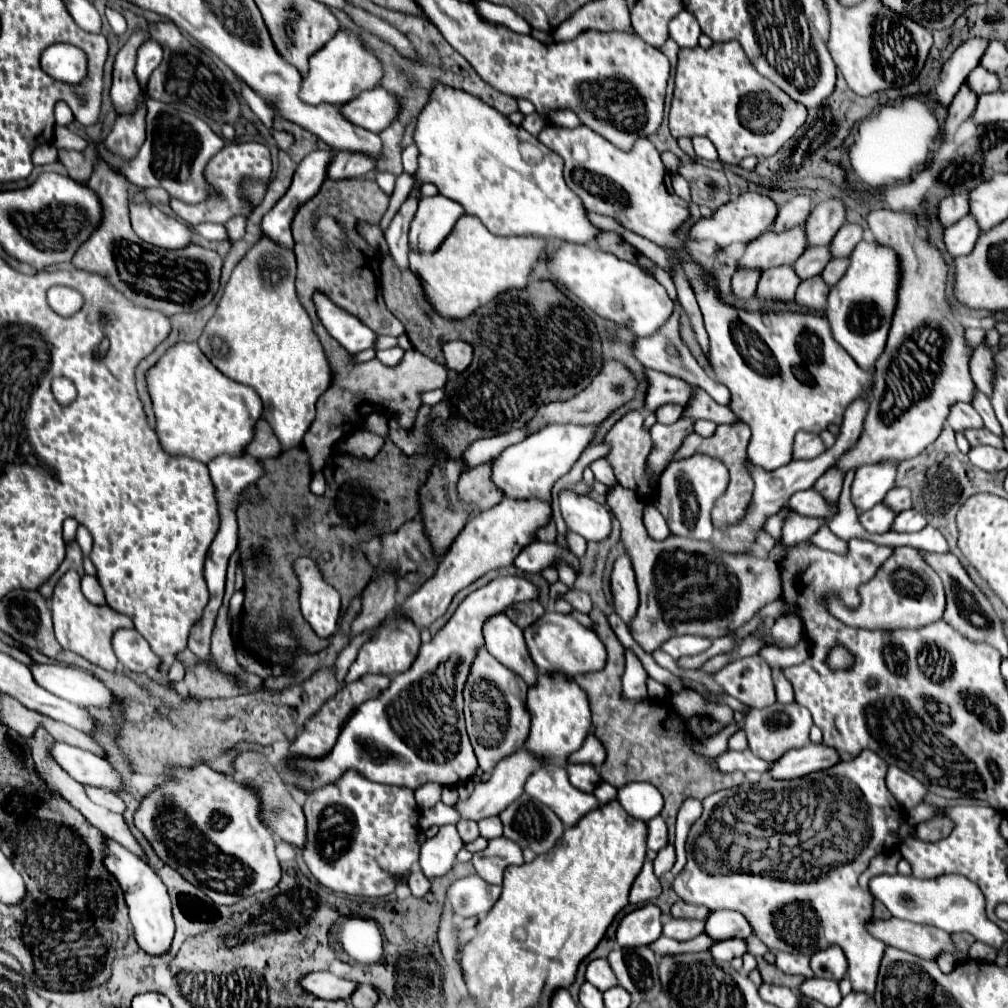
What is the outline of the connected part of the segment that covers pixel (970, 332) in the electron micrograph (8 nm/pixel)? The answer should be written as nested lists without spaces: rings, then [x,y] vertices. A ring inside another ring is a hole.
[[[965,328],[965,342],[969,346],[969,350],[973,352],[975,346],[979,346],[985,338],[985,330],[979,330],[979,328]]]

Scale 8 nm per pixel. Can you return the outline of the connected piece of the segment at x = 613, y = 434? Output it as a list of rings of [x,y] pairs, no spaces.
[[[631,410],[625,416],[621,416],[621,420],[605,434],[603,442],[611,448],[605,460],[611,464],[617,482],[625,488],[635,490],[643,500],[651,500],[655,486],[645,476],[645,460],[647,454],[651,452],[651,438],[649,438],[649,430],[643,430],[643,416],[639,414],[639,410]]]

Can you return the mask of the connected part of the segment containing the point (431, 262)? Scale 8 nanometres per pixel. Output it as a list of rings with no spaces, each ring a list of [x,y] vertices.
[[[463,214],[453,232],[433,254],[409,252],[413,274],[421,278],[425,300],[443,318],[467,318],[479,306],[489,304],[497,294],[511,288],[525,288],[531,266],[545,250],[545,238],[539,236],[495,236],[477,216]]]

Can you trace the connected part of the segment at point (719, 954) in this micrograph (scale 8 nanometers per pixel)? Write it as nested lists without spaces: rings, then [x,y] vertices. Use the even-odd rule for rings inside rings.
[[[719,940],[715,942],[711,948],[709,948],[709,954],[715,958],[715,960],[725,960],[725,962],[731,962],[733,958],[739,958],[747,952],[747,944],[745,940]]]

